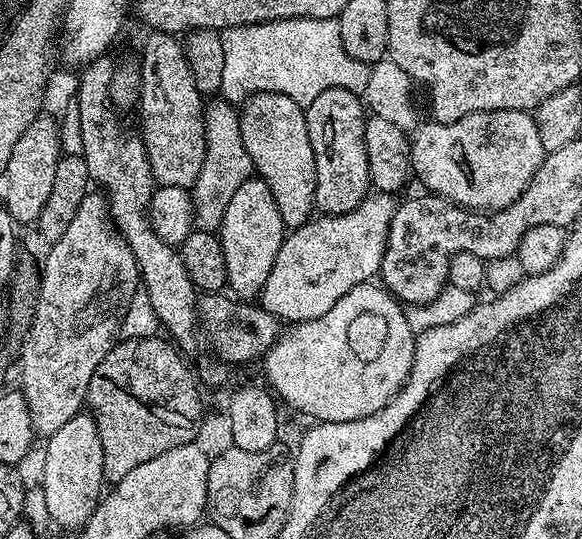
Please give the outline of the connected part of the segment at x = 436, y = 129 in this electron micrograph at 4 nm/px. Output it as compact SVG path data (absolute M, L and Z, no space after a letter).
M498 109L490 113L470 113L457 123L441 123L431 119L420 124L411 137L411 168L414 176L424 185L428 194L448 197L455 205L476 211L504 209L523 194L523 189L533 179L537 167L545 156L537 123L530 112L522 109Z

